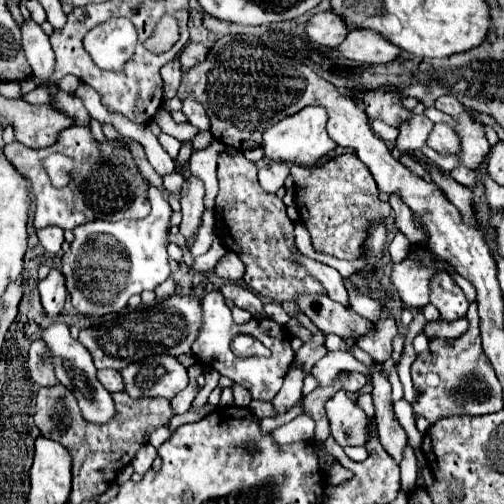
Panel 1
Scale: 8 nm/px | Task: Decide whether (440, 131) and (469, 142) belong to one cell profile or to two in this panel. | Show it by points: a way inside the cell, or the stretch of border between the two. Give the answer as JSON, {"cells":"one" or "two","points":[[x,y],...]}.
{"cells":"two","points":[[426,145],[434,149],[434,151],[437,151],[441,154],[457,154],[460,148],[460,140],[458,139],[455,130]]}

